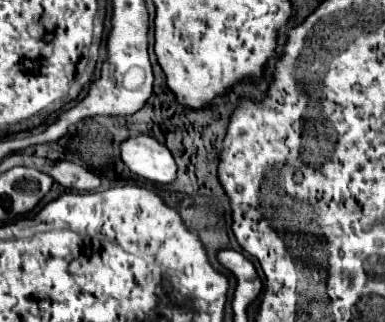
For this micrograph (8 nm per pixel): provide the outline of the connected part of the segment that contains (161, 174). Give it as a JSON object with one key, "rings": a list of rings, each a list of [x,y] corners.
{"rings":[[[151,135],[129,137],[121,143],[121,159],[131,169],[151,183],[171,183],[175,179],[177,165],[171,151]]]}

